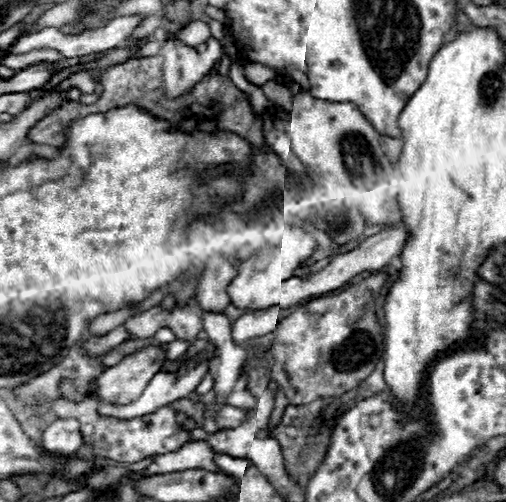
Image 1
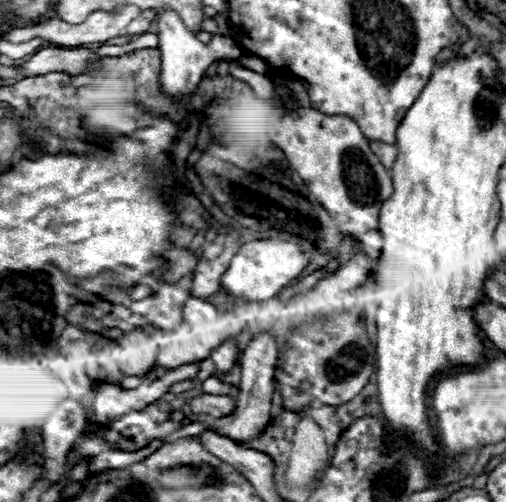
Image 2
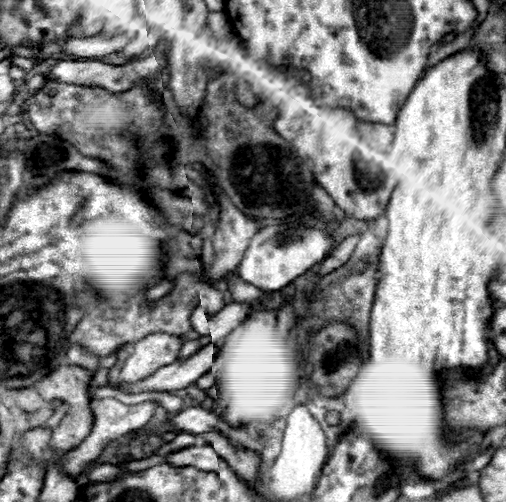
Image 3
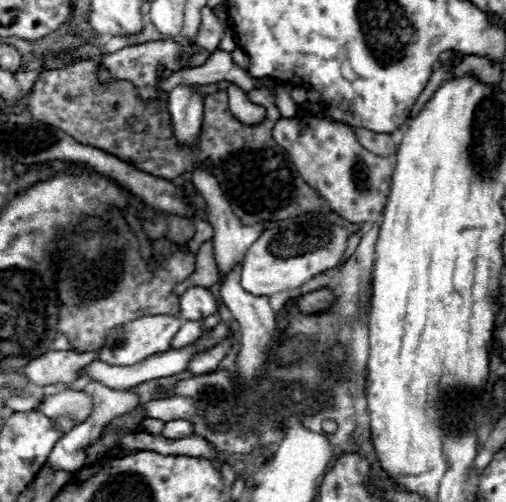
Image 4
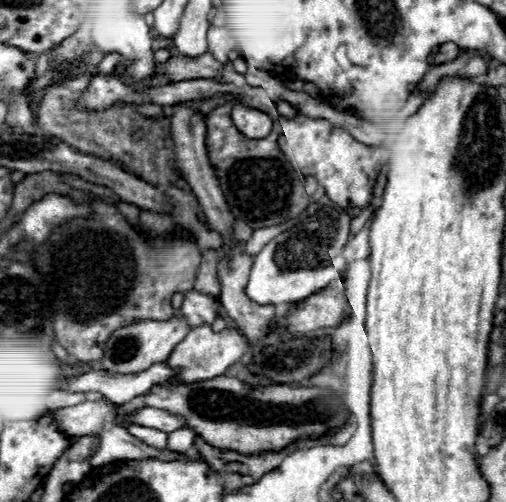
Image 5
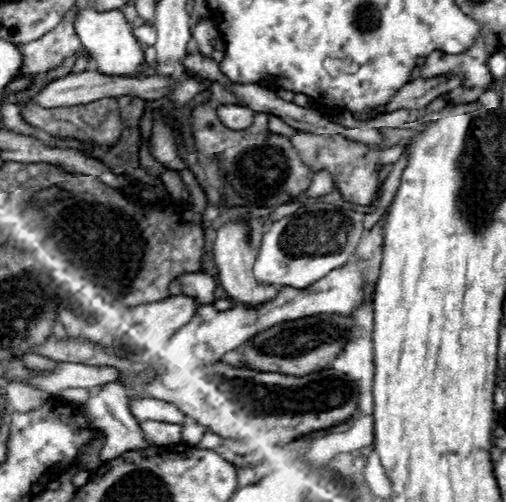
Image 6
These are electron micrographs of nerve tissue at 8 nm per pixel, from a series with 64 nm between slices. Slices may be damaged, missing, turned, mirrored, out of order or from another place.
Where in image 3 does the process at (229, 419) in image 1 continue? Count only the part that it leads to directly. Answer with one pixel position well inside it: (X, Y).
(197, 421)

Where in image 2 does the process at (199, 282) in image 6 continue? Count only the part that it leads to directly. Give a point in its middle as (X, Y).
(203, 318)

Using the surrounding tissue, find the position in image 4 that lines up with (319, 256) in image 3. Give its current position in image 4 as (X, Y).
(317, 264)

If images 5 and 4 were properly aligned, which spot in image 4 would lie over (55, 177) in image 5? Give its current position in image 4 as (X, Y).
(52, 168)

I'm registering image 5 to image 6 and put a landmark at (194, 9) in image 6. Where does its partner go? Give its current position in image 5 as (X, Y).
(213, 19)

